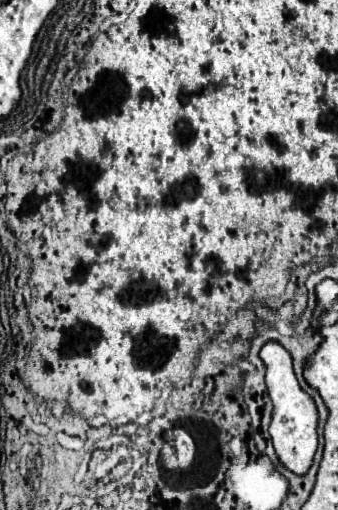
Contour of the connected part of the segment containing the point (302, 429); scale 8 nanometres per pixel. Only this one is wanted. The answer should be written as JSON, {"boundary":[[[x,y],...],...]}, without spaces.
{"boundary":[[[267,342],[261,352],[259,352],[261,360],[267,366],[267,390],[271,396],[271,402],[275,406],[273,410],[273,422],[269,426],[269,436],[271,437],[273,447],[279,460],[293,470],[295,474],[303,476],[311,462],[313,462],[313,454],[317,450],[317,406],[313,402],[313,398],[301,390],[295,372],[293,372],[293,360],[291,354],[277,342]]]}

